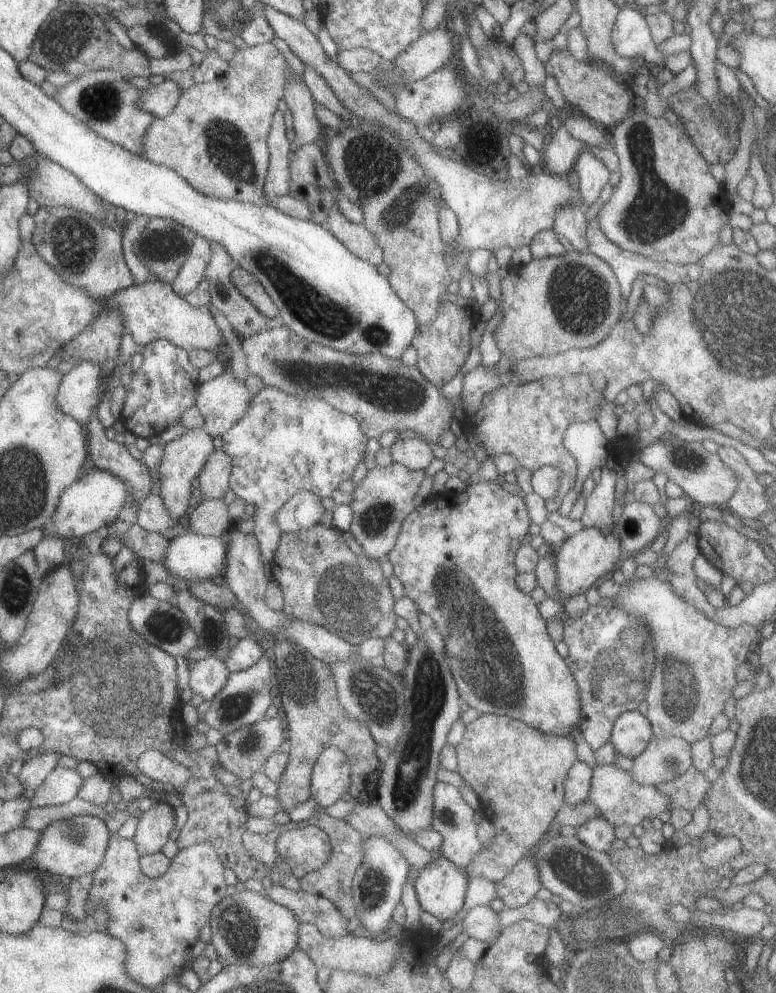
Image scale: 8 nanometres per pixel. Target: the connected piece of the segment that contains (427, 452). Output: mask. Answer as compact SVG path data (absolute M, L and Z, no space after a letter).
M397 438L388 449L392 462L409 470L424 470L435 459L429 446L420 439Z

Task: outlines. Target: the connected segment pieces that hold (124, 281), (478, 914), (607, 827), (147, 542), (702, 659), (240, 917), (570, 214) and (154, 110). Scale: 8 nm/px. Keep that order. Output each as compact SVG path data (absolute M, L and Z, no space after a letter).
M39 206L32 216L34 228L30 242L39 256L59 274L65 284L83 288L93 300L103 300L134 284L121 250L126 211L117 207L110 209L115 215L113 226L93 220L89 214L61 206Z
M488 905L469 908L461 920L461 926L462 932L468 937L484 942L488 939L492 942L496 938L494 936L495 930L499 928L497 916Z
M595 816L575 828L574 836L588 848L603 852L611 847L614 840L614 827L602 817Z
M133 524L119 542L138 559L161 563L168 540L162 534L147 532Z
M643 576L625 580L611 600L613 607L623 610L627 616L641 618L655 648L655 670L651 682L646 686L647 710L644 718L649 722L652 739L678 737L689 744L709 735L708 729L716 714L723 712L725 700L732 696L736 684L735 670L747 661L749 653L759 642L759 628L749 624L739 624L734 628L723 627L708 620L691 604L684 602L671 590L671 584L663 576Z
M244 889L226 895L213 908L208 925L211 927L210 944L222 967L231 964L262 967L284 960L295 950L299 922L289 908L268 900L261 893Z
M575 204L562 206L555 213L554 222L551 228L555 236L565 241L569 249L575 252L587 251L587 242L585 239L586 221L584 210Z
M163 80L157 85L150 85L141 91L141 98L137 100L143 112L149 112L155 118L169 115L181 94L181 89L172 80Z

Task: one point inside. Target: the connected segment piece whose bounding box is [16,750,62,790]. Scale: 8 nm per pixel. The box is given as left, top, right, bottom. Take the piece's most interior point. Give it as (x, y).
(33, 772)

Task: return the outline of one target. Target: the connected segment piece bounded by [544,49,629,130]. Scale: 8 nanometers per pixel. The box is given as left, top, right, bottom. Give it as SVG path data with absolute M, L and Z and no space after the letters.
M566 49L551 53L549 60L544 63L544 72L555 79L564 101L578 108L581 114L598 126L603 124L605 130L611 129L629 115L629 96L625 92L625 86L617 84L611 74L599 66L571 58Z

